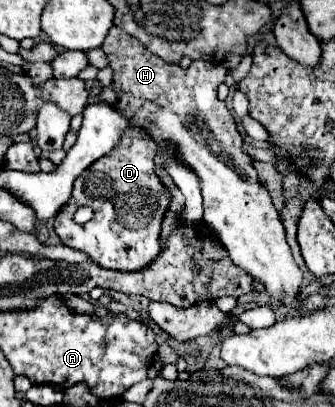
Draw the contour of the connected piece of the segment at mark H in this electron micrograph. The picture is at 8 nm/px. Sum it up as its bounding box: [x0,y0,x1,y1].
[101,25,303,307]

